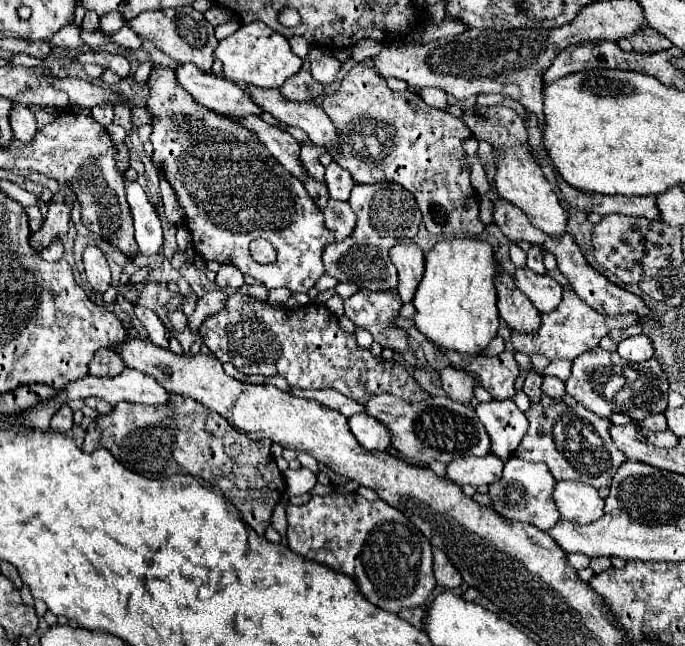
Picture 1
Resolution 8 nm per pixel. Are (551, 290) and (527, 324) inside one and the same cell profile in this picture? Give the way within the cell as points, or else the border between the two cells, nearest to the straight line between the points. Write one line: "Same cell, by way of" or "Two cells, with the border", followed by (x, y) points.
Two cells, with the border (513, 277), (516, 288), (530, 299), (530, 302), (534, 304), (541, 314)

